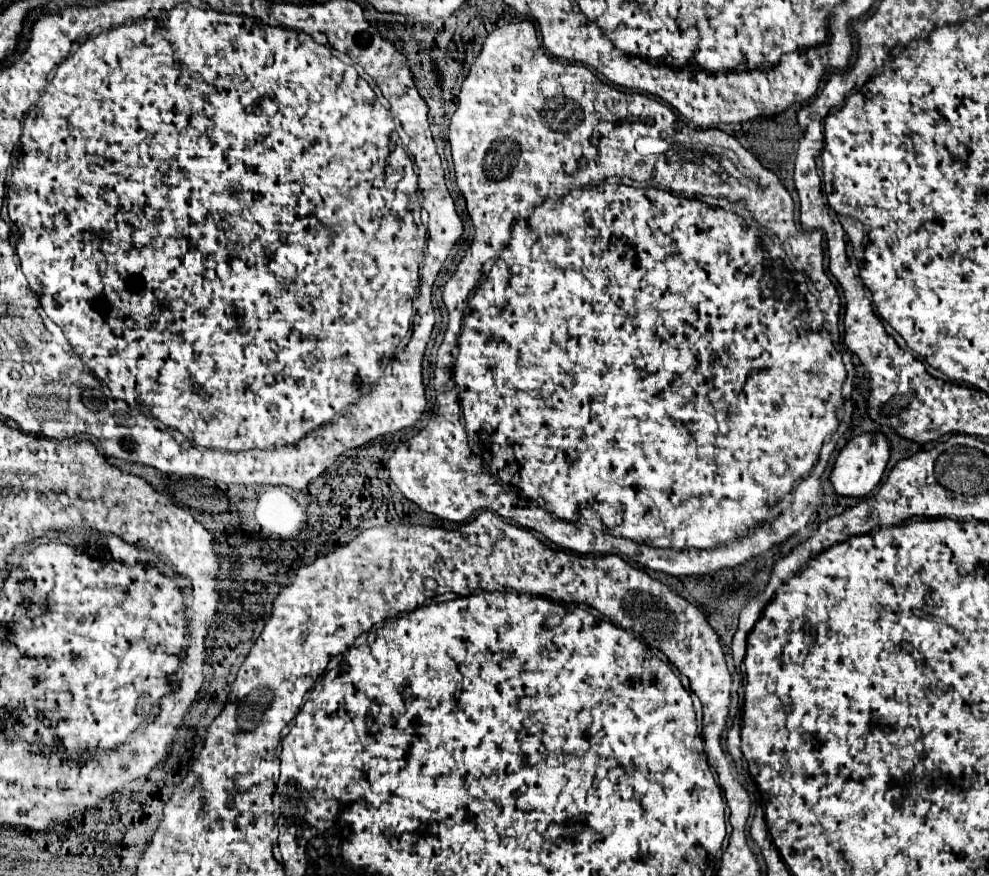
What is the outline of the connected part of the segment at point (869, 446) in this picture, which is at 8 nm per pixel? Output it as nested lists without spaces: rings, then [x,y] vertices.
[[[864,433],[854,437],[838,453],[834,469],[828,477],[834,493],[840,497],[866,497],[880,483],[888,459],[890,459],[890,447],[888,439],[882,433]]]

